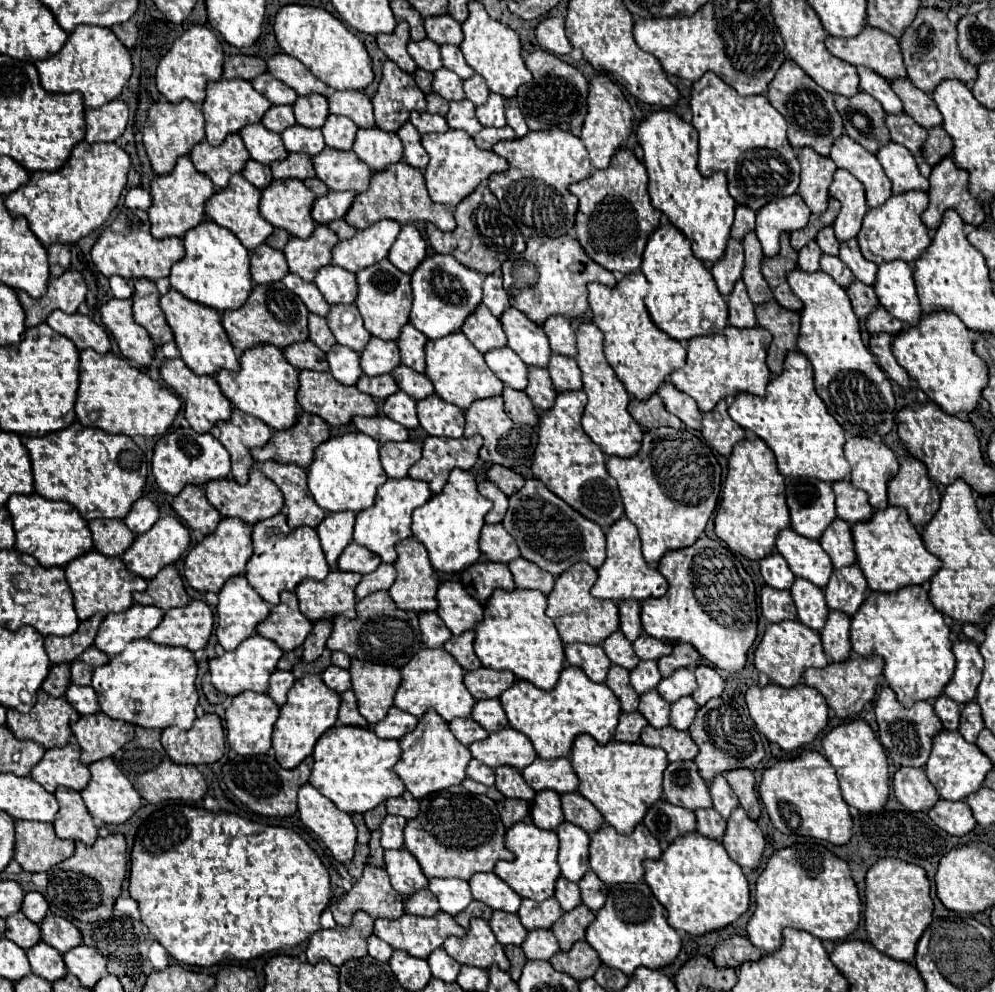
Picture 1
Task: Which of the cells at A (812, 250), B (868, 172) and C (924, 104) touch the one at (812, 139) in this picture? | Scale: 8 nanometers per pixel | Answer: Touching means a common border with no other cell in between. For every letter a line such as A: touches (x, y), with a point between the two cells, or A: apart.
A: apart
B: touches (834, 142)
C: apart

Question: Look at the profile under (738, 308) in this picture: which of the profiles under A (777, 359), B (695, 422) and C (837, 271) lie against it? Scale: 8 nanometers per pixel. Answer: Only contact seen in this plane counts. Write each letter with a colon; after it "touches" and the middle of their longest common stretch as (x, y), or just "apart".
A: touches (755, 315)
B: apart
C: apart

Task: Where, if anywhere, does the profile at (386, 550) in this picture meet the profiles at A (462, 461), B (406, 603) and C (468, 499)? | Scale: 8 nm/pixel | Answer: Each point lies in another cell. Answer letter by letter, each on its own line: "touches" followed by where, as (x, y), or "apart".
A: touches (423, 482)
B: touches (396, 547)
C: touches (412, 514)

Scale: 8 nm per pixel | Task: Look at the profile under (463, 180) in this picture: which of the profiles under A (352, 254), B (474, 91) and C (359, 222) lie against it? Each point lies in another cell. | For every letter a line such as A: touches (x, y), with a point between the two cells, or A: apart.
A: apart
B: apart
C: touches (429, 195)

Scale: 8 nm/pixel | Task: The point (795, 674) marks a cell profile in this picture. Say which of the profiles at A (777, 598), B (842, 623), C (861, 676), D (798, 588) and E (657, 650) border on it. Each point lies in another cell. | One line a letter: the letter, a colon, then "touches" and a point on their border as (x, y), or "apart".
A: touches (782, 620)
B: touches (823, 647)
C: touches (813, 667)
D: touches (808, 626)
E: apart

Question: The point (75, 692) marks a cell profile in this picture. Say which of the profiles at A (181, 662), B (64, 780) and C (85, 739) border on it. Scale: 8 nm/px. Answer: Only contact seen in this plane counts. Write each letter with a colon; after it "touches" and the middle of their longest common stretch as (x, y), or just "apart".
A: touches (97, 697)
B: apart
C: touches (91, 713)

